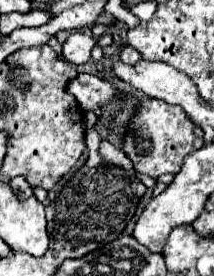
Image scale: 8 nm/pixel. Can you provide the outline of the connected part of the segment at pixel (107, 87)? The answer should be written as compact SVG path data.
M77 74L77 78L69 82L67 90L77 98L77 102L81 102L83 110L93 112L119 96L119 88L115 84L93 74Z

